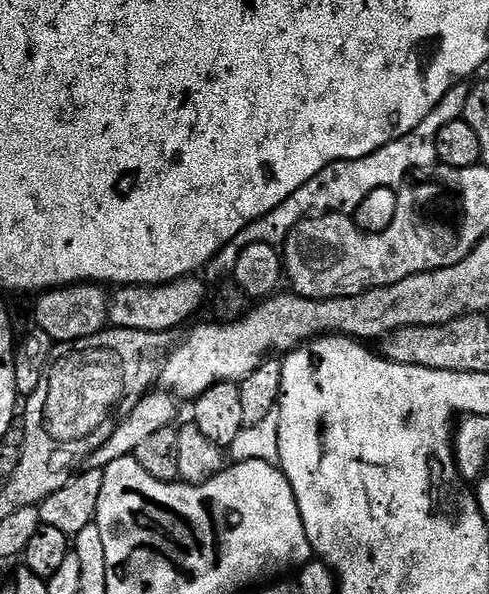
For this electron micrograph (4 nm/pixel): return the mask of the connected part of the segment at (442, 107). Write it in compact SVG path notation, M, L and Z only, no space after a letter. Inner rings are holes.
M460 82L454 85L441 98L437 107L409 134L405 134L400 140L390 140L383 148L379 148L373 154L356 160L338 160L321 170L301 190L289 194L285 202L281 202L279 208L275 208L268 216L255 221L254 224L245 226L241 230L237 244L239 248L248 248L250 244L278 245L281 237L290 234L291 229L301 220L308 219L312 214L351 214L356 208L373 194L373 190L382 188L395 188L410 174L414 168L427 168L431 163L439 160L437 154L437 138L445 126L449 126L454 120L463 120L463 111L469 91L466 83Z

